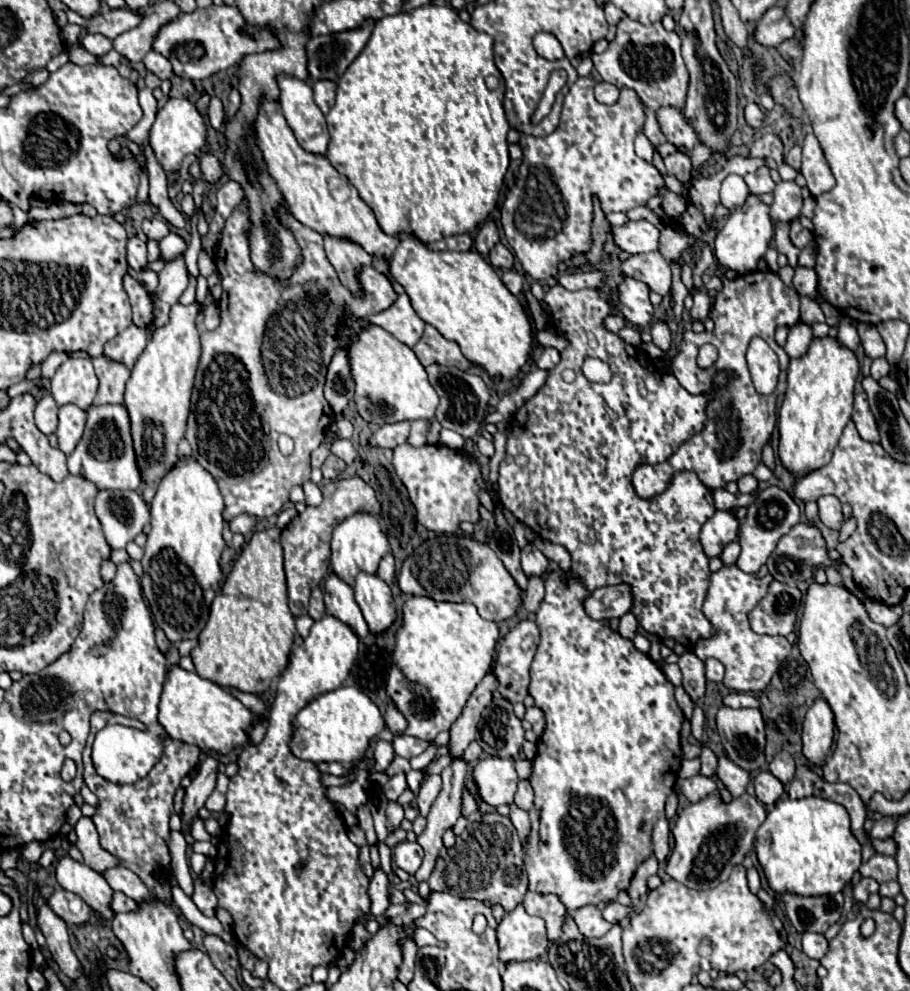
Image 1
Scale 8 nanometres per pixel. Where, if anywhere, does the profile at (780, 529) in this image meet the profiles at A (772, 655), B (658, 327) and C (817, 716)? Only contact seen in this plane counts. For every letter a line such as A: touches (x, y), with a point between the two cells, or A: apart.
A: touches (743, 571)
B: apart
C: apart

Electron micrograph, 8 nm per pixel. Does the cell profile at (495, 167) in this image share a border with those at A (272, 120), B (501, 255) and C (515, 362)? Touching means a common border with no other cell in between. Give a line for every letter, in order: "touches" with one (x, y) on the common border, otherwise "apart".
A: touches (359, 196)
B: apart
C: touches (413, 236)

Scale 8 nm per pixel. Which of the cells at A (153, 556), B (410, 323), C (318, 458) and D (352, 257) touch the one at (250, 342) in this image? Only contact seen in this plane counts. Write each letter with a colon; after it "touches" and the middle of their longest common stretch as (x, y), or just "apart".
A: touches (215, 482)
B: touches (382, 310)
C: touches (310, 454)
D: touches (338, 274)

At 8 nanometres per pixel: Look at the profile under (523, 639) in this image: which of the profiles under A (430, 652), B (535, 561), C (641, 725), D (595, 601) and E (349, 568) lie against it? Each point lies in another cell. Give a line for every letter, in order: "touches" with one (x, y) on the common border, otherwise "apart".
A: touches (494, 651)
B: apart
C: touches (535, 653)
D: apart
E: apart

